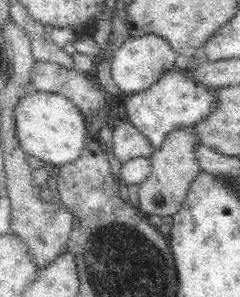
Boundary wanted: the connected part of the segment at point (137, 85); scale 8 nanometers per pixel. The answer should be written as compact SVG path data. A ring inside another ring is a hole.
M154 33L132 36L118 41L112 48L111 75L121 92L129 96L152 87L165 71L174 67L176 57L168 40Z

